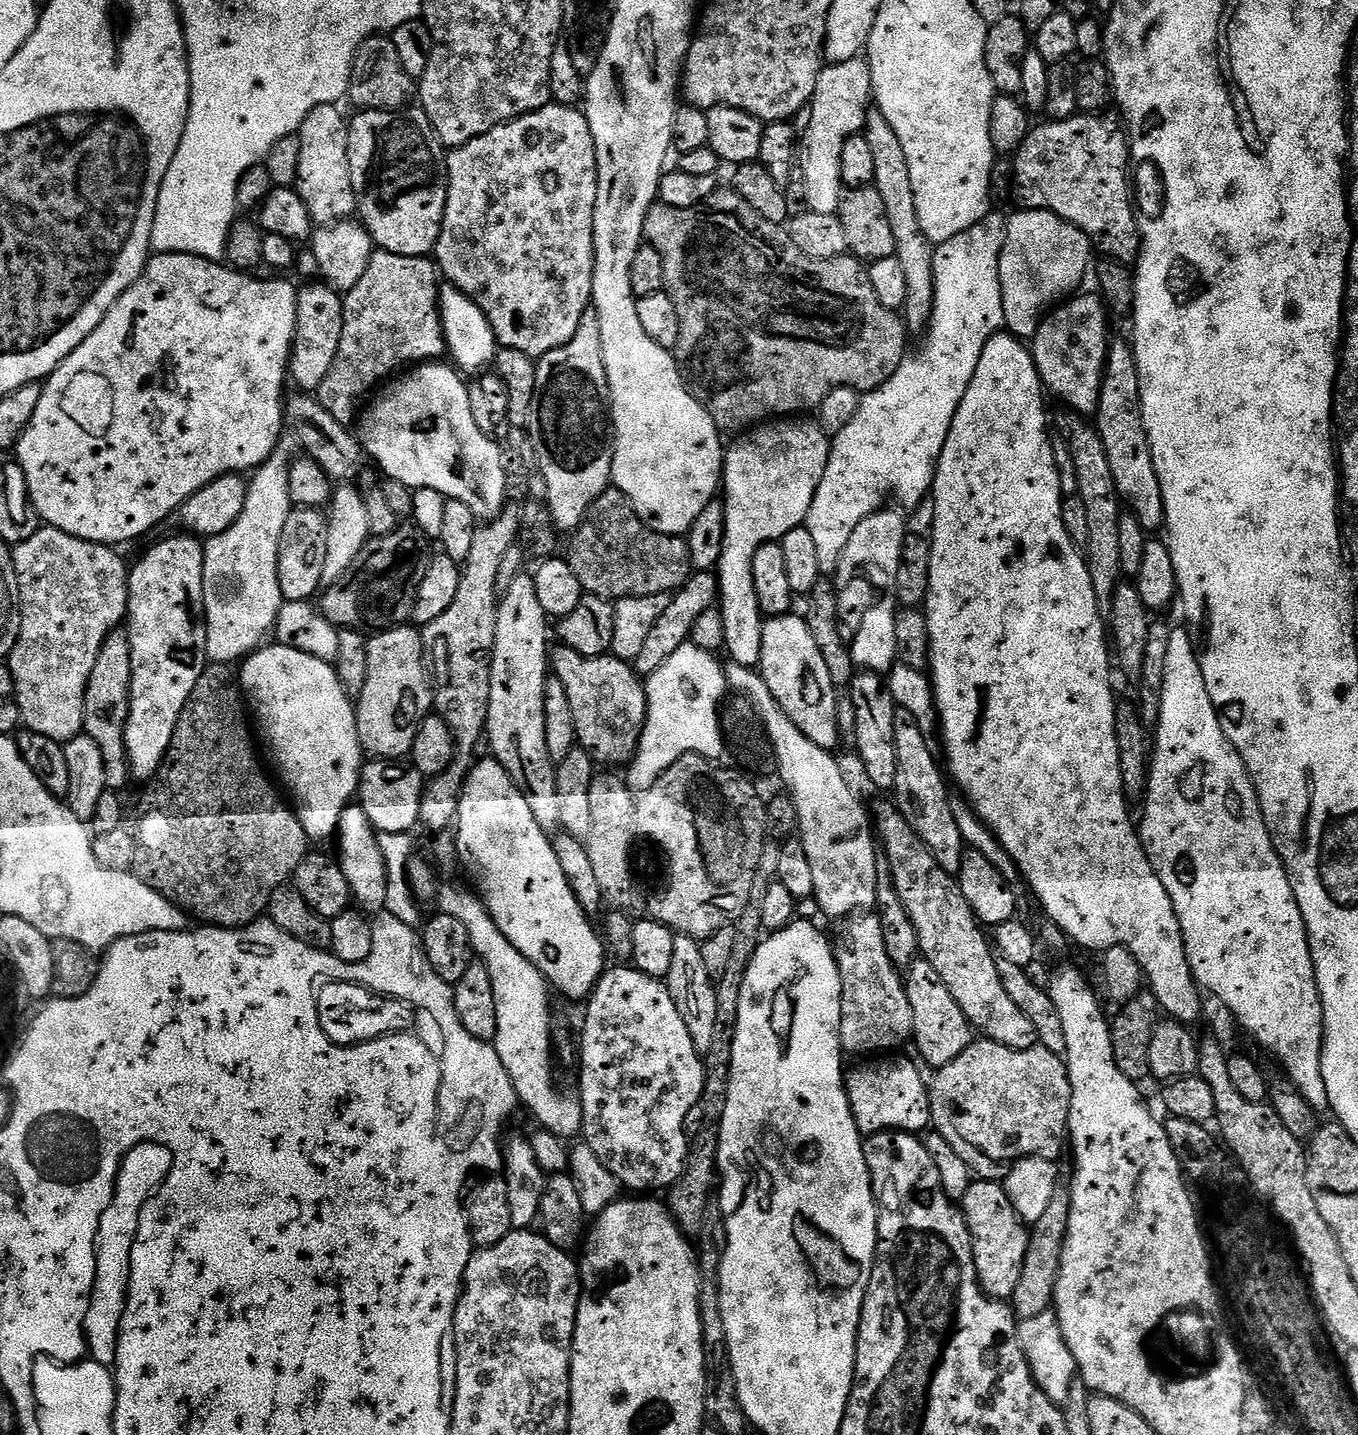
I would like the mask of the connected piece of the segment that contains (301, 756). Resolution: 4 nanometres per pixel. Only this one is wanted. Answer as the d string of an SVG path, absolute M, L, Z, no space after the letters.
M276 642L272 646L273 648L261 647L253 651L239 665L238 683L254 717L259 739L260 736L264 739L264 744L276 763L275 775L278 780L280 775L279 783L288 787L286 796L290 807L296 813L298 822L302 822L302 830L306 830L309 841L316 842L335 833L342 814L353 803L360 787L362 749L356 729L356 710L353 701L344 693L344 687L331 663L320 661L302 650L284 644Z

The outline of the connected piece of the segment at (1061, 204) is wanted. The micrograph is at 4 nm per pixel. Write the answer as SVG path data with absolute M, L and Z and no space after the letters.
M1077 114L1068 120L1037 123L1016 151L1012 195L1021 209L1053 212L1058 218L1078 226L1078 230L1088 235L1088 241L1101 257L1131 265L1140 254L1142 224L1136 221L1136 212L1132 209L1134 188L1130 183L1130 140L1125 125L1117 117L1116 121L1108 115Z

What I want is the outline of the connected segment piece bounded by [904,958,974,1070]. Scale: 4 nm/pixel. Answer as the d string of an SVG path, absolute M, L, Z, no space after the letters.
M923 958L913 960L912 967L907 969L904 981L906 998L910 998L910 1010L914 1010L914 1030L912 1040L920 1051L920 1056L932 1070L946 1066L971 1046L974 1029L968 1023L966 1014L962 1014L962 1006L954 1002L950 990L946 990L946 982L938 978L938 970L930 966Z

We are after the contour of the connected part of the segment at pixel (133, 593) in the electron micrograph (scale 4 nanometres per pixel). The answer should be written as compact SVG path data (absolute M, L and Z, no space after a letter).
M191 534L168 536L144 552L144 557L131 565L128 574L128 614L126 631L130 642L132 685L130 710L126 726L126 750L132 780L151 781L168 753L178 718L194 691L198 678L208 667L208 626L204 619L204 544Z

